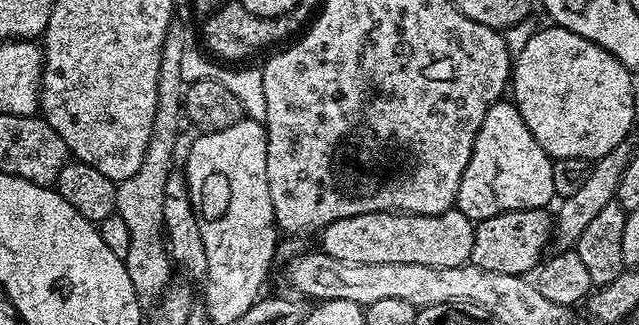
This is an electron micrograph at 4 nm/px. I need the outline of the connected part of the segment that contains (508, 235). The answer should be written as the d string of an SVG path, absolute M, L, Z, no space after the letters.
M546 209L510 210L474 223L473 252L470 265L489 272L526 275L534 271L545 257L543 249L553 242L553 218Z

